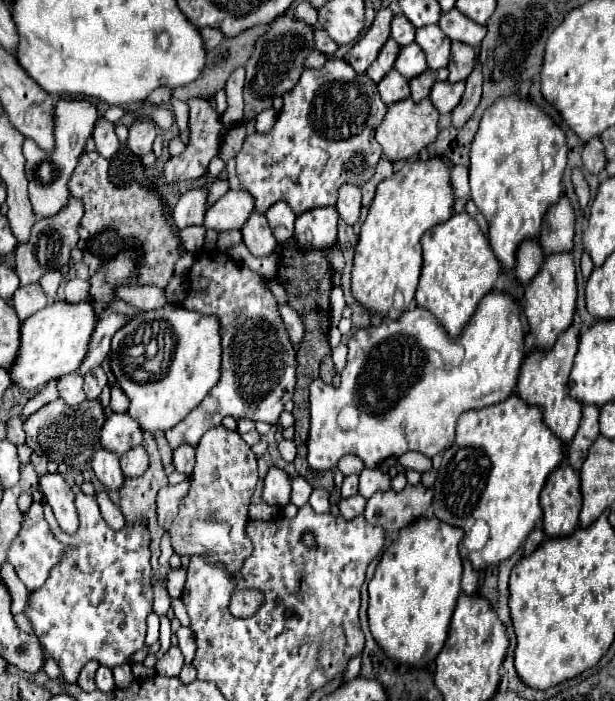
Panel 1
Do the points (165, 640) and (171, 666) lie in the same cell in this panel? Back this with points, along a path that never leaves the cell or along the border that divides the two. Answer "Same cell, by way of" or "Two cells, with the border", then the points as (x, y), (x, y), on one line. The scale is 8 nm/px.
Two cells, with the border (157, 660), (160, 660), (160, 658), (162, 658), (162, 656), (164, 656), (164, 654), (168, 652), (171, 645)

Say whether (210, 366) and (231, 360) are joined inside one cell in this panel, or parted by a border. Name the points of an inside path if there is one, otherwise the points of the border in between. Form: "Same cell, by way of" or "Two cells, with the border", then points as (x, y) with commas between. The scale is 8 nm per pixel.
Two cells, with the border (198, 404), (204, 400), (208, 392), (212, 391), (212, 388), (218, 384), (220, 379), (222, 349), (219, 323)

